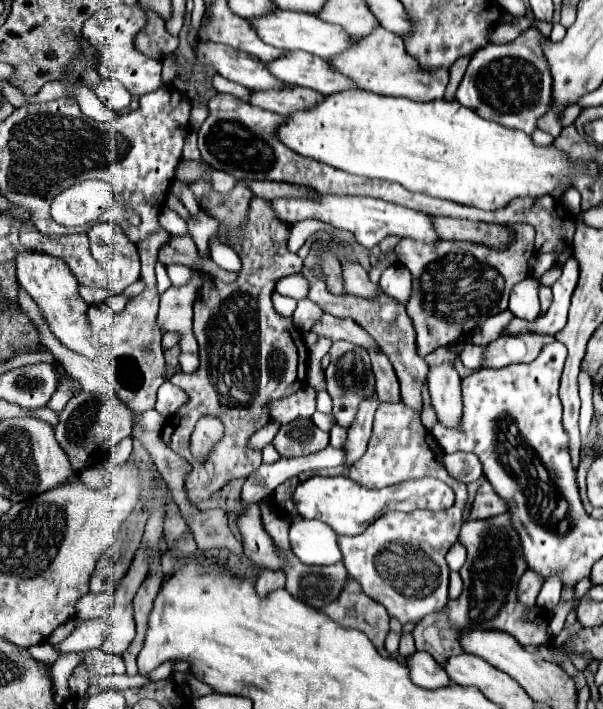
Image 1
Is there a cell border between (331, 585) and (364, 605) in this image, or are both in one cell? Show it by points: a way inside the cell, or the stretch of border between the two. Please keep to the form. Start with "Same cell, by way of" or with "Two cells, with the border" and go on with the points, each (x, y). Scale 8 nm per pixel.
Two cells, with the border (319, 609), (323, 608), (326, 604), (333, 602), (342, 593), (342, 590), (344, 589), (344, 586), (346, 585), (347, 579), (349, 577)

